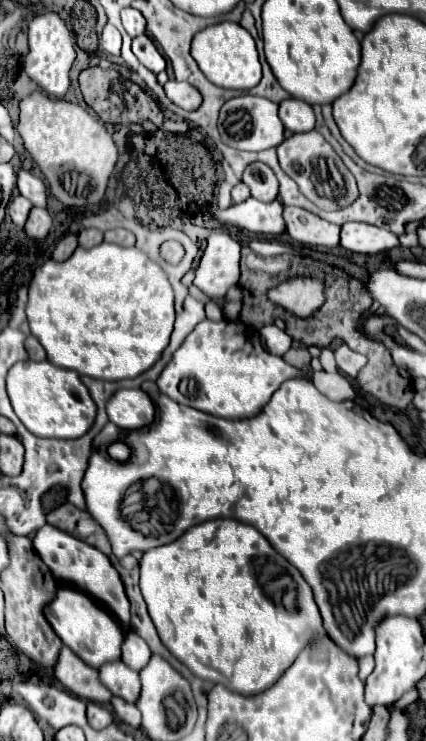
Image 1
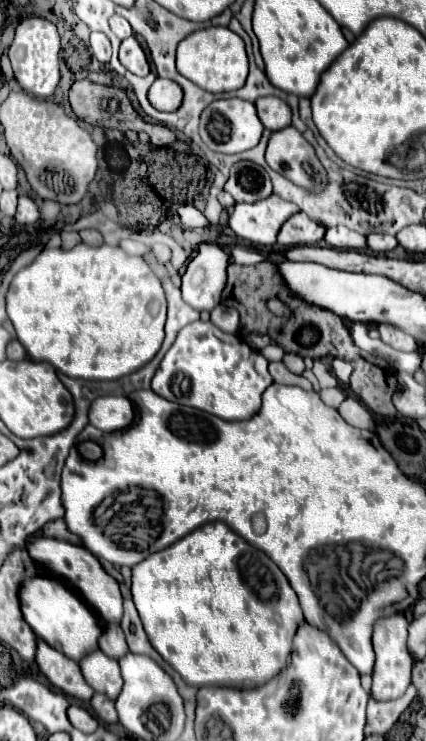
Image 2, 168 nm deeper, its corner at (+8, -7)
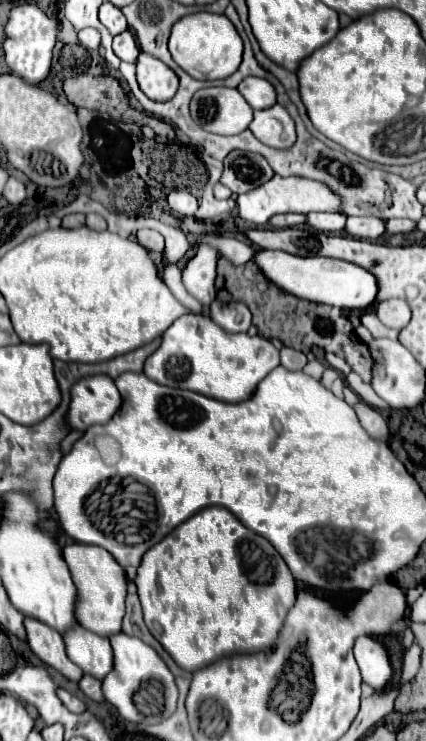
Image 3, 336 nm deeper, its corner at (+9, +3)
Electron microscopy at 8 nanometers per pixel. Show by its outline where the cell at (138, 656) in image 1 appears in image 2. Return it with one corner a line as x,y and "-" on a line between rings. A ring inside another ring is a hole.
119,625
117,627
105,627
105,631
101,635
101,641
99,641
99,647
107,657
111,657
115,661
119,661
123,655
129,653
123,629

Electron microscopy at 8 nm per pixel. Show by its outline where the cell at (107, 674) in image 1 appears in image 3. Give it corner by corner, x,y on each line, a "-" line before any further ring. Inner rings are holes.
80,625
62,633
66,655
76,663
84,673
104,679
108,669
112,669
112,647
106,637
100,637

